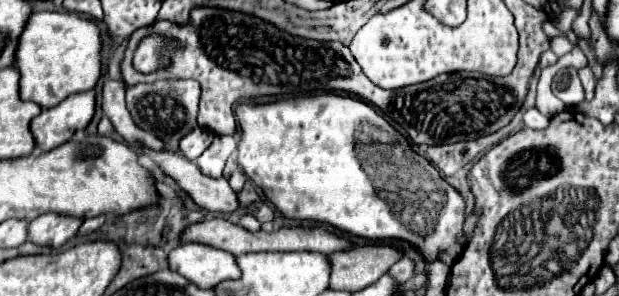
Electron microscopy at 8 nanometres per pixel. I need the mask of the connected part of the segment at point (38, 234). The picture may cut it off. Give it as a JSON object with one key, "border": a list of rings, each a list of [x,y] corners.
{"border":[[[42,214],[40,218],[34,218],[28,224],[28,240],[36,246],[50,246],[60,248],[64,242],[68,242],[78,226],[82,224],[80,218],[64,218],[58,214]]]}

